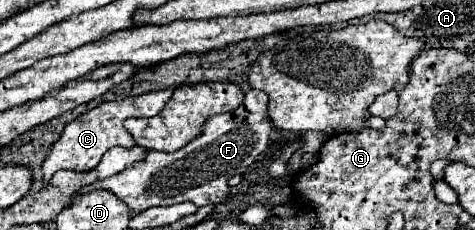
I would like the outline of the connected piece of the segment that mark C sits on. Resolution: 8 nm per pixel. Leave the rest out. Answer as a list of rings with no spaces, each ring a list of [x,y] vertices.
[[[167,87],[167,89],[159,89],[159,91],[149,91],[149,93],[141,93],[137,97],[127,97],[127,99],[119,99],[119,101],[109,101],[109,103],[101,103],[101,107],[95,107],[91,111],[87,111],[85,115],[77,117],[73,123],[69,123],[63,129],[61,139],[53,145],[53,149],[49,151],[45,163],[43,163],[43,177],[45,183],[51,181],[53,173],[57,173],[59,169],[71,169],[71,171],[91,171],[95,169],[95,165],[101,161],[101,157],[115,145],[121,147],[135,147],[133,137],[129,135],[129,131],[123,127],[123,121],[127,117],[153,117],[157,115],[165,103],[171,99],[175,87]]]

